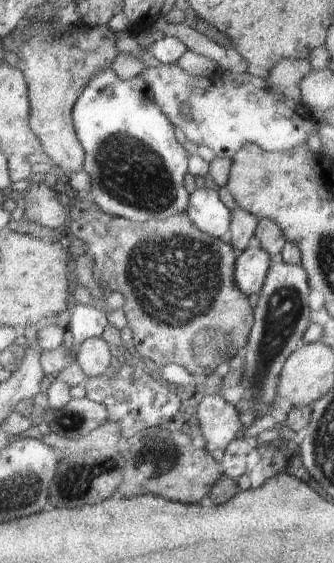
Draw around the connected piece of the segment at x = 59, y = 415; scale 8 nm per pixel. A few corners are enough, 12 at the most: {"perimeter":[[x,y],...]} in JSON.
{"perimeter":[[84,396],[44,420],[55,434],[85,438],[107,422],[103,404]]}

